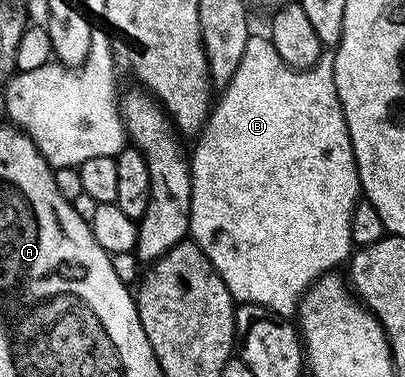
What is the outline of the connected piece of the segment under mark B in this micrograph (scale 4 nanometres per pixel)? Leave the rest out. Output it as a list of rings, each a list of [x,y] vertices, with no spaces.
[[[249,35],[246,42],[246,54],[242,54],[242,62],[238,62],[238,70],[228,84],[223,85],[221,94],[215,101],[210,113],[210,129],[212,128],[212,212],[200,213],[193,210],[190,214],[191,239],[210,258],[214,270],[226,282],[233,301],[240,304],[260,304],[281,318],[292,318],[297,315],[300,300],[318,277],[339,269],[351,257],[354,251],[350,234],[350,218],[361,199],[360,175],[354,158],[354,150],[350,142],[350,134],[346,126],[344,111],[338,98],[338,90],[334,82],[334,55],[331,51],[321,51],[320,61],[312,68],[292,68],[274,50],[271,39],[267,35]]]

